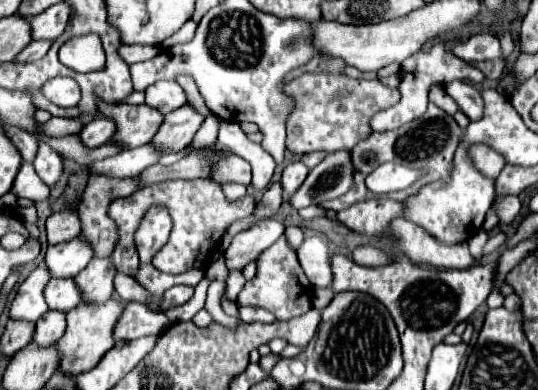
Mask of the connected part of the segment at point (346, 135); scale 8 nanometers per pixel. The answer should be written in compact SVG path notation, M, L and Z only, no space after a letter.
M310 61L308 65L291 71L284 78L285 82L291 80L285 86L285 94L293 100L293 110L285 122L285 144L297 156L317 150L351 150L359 140L371 136L371 118L379 110L385 110L399 102L399 90L391 90L379 80L353 80L345 74L331 74L318 68L319 66L315 70L315 64Z

